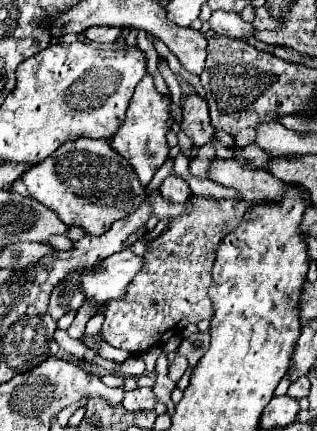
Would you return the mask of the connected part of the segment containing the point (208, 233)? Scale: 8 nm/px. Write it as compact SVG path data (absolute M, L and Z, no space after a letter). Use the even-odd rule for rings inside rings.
M192 195L188 197L190 211L184 215L178 215L170 219L168 227L150 243L142 257L142 269L140 273L130 281L126 287L126 293L118 301L108 301L100 311L104 315L102 325L102 337L108 345L128 351L130 357L144 355L150 347L162 347L170 337L176 337L184 331L186 325L198 323L202 319L210 319L214 309L208 299L208 287L210 287L210 271L212 263L216 259L218 245L226 233L230 233L234 227L238 227L238 221L246 213L248 203L236 197L230 199L214 199L214 197L202 197Z

